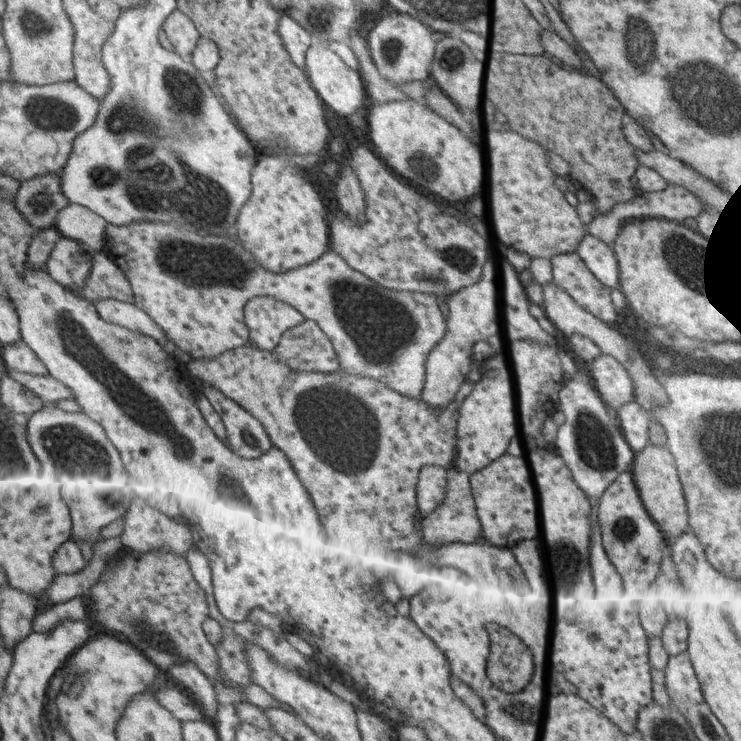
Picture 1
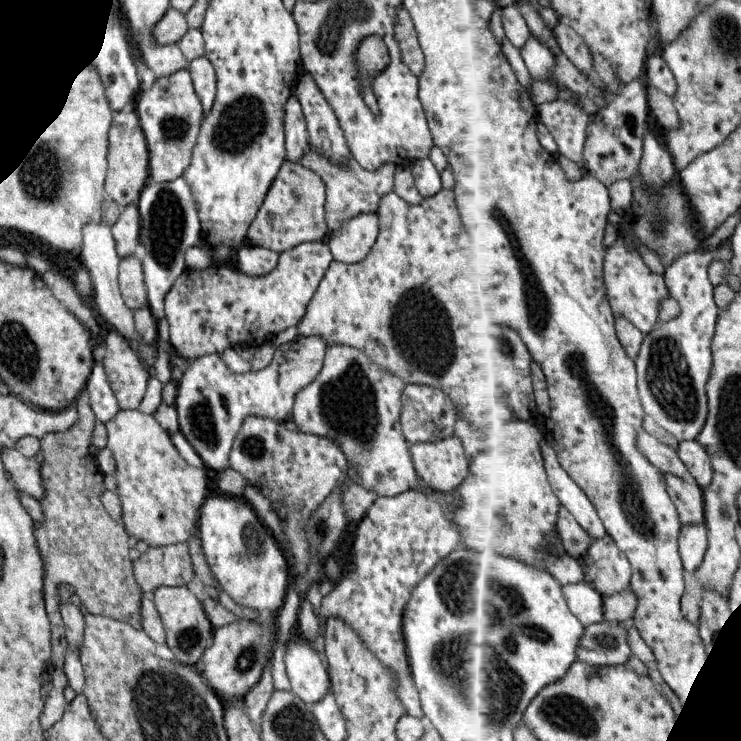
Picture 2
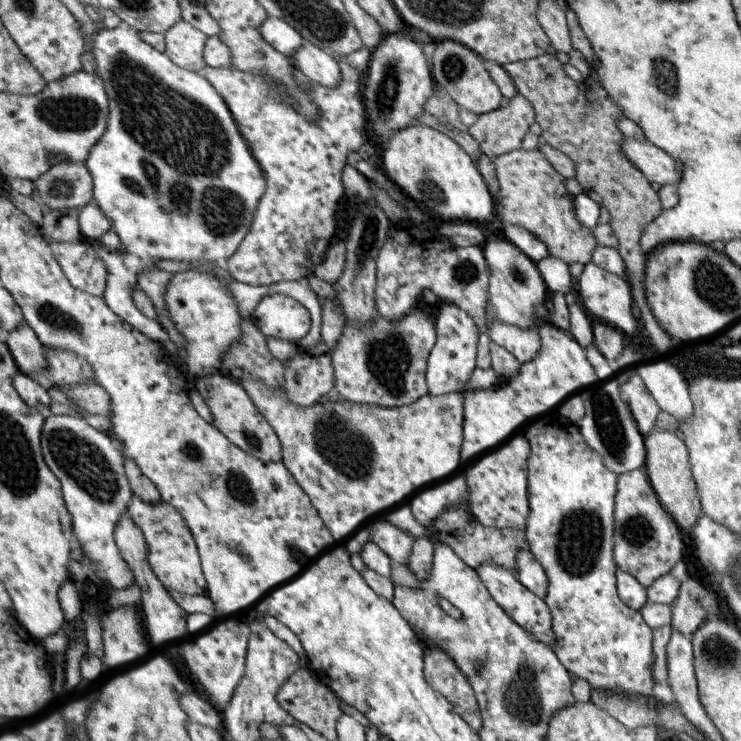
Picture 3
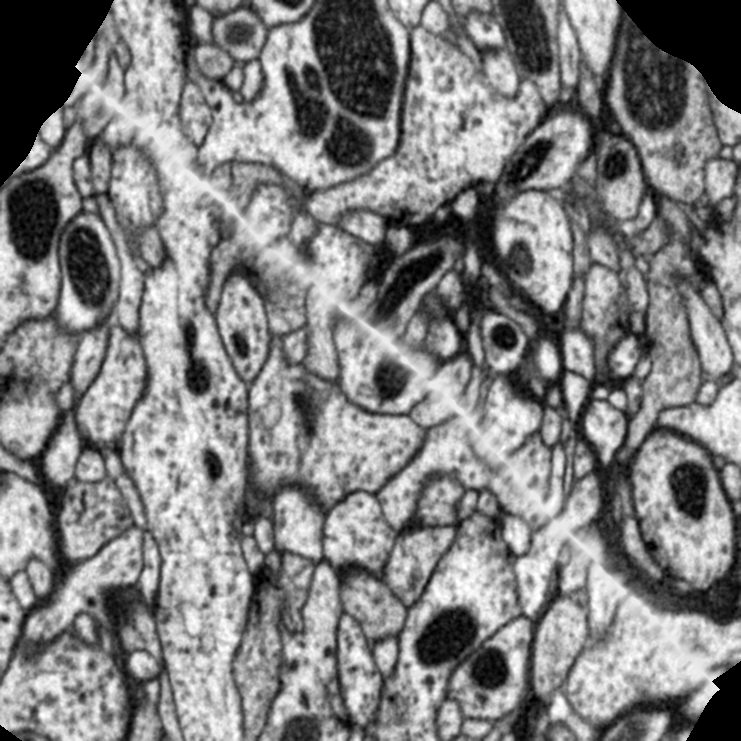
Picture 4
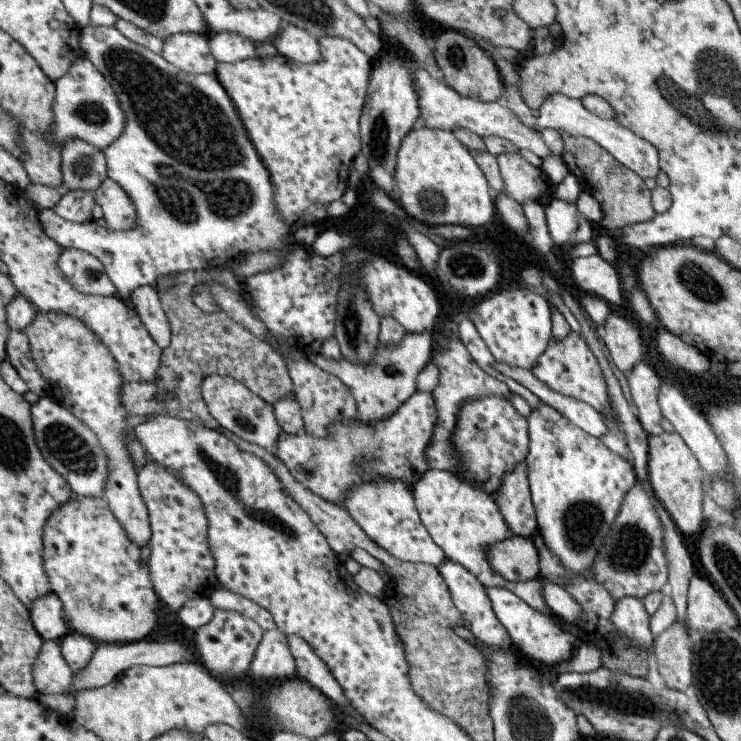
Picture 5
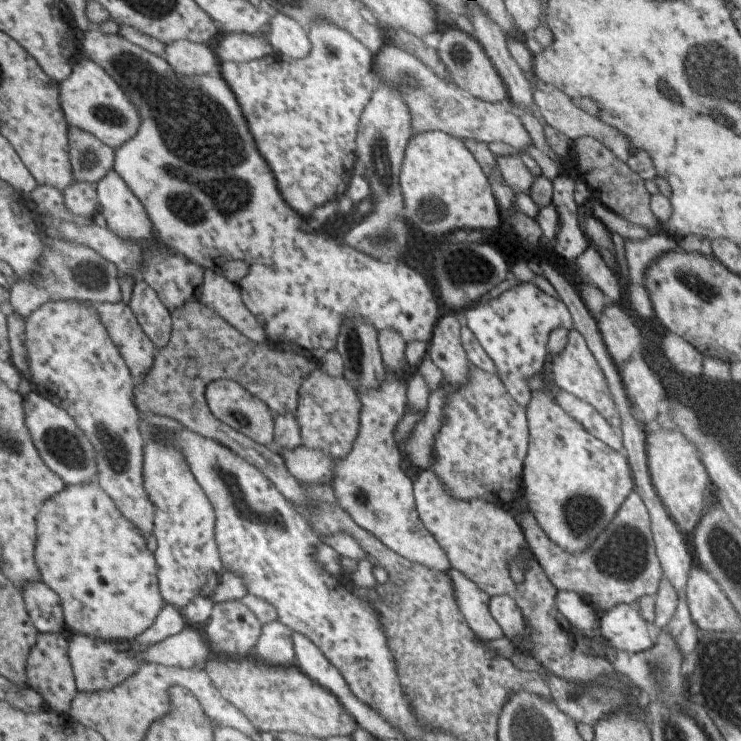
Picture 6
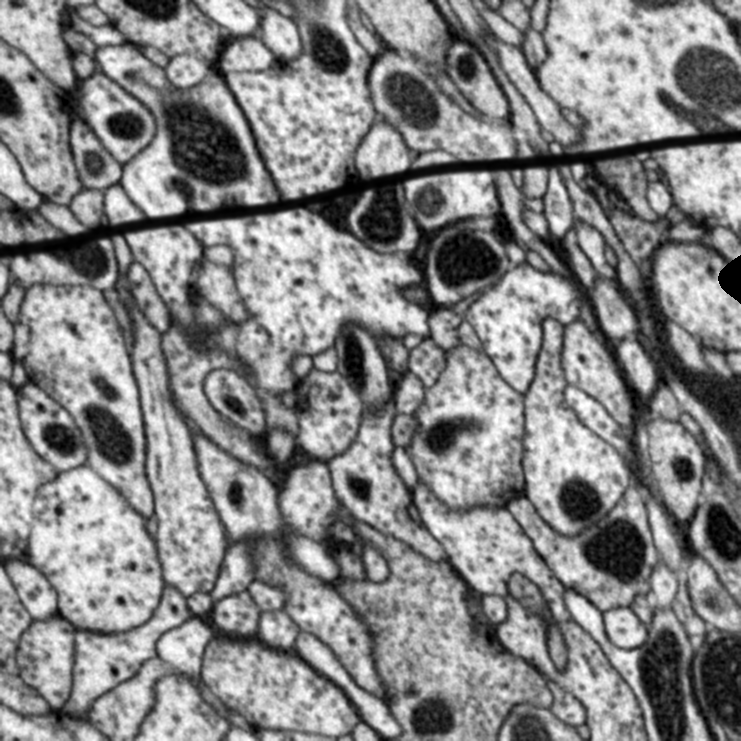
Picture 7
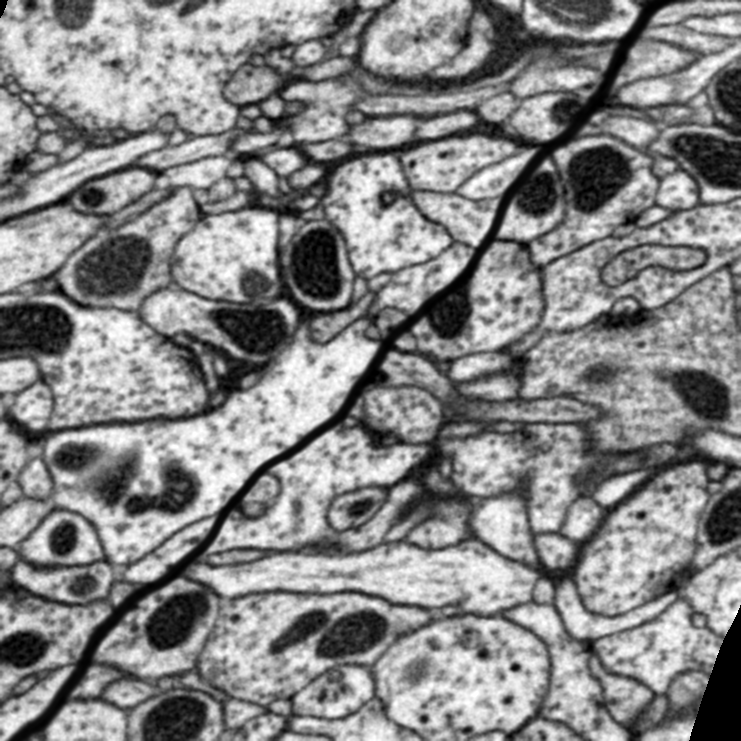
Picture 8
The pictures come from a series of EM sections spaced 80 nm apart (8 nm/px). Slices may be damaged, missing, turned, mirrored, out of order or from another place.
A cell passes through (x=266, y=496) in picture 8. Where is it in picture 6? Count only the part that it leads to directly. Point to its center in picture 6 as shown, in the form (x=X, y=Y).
(x=224, y=297)

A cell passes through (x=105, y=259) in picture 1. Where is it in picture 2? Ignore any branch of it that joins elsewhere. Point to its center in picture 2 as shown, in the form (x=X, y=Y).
(x=575, y=542)

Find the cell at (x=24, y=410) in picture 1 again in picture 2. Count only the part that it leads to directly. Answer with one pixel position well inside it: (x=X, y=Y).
(x=696, y=461)

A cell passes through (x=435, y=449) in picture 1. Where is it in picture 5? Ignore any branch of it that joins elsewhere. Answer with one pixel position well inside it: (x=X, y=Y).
(x=398, y=449)

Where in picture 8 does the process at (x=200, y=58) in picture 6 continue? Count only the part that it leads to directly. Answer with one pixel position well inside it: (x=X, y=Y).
(x=35, y=476)

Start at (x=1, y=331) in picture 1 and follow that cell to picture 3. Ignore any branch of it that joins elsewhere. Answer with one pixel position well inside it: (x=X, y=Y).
(x=8, y=308)

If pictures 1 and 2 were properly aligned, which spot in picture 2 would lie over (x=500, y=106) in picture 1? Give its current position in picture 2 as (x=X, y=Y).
(x=137, y=572)

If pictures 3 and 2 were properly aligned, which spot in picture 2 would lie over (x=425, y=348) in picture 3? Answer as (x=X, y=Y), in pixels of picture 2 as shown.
(x=313, y=389)

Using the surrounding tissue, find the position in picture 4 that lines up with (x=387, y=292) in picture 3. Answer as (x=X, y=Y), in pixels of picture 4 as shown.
(x=427, y=305)

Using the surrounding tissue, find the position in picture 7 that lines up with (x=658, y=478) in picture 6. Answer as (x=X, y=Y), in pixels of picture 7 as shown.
(x=657, y=472)

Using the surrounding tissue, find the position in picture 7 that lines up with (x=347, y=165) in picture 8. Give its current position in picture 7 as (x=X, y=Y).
(x=565, y=269)

